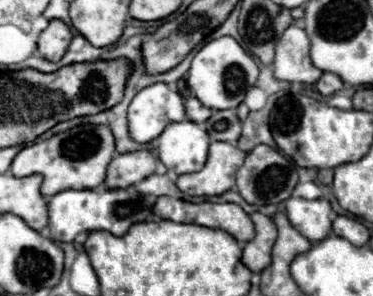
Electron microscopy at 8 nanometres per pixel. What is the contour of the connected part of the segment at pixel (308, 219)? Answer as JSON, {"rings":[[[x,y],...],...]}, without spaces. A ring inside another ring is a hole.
{"rings":[[[289,198],[285,200],[285,208],[293,228],[301,230],[301,234],[305,234],[311,242],[319,242],[331,232],[331,204],[327,200]]]}

